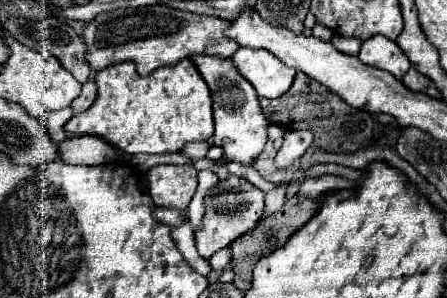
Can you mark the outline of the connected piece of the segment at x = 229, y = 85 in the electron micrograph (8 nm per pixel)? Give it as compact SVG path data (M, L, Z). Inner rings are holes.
M194 55L194 65L210 87L214 109L214 145L224 149L228 161L236 161L244 167L252 167L268 141L268 119L258 103L254 87L236 71L230 59L218 59L210 55Z

